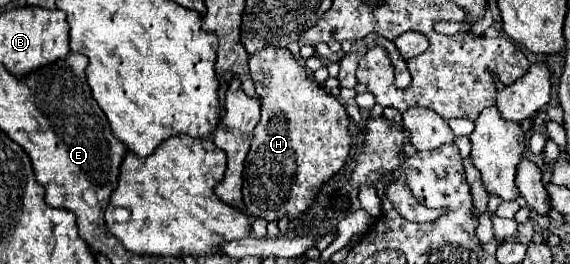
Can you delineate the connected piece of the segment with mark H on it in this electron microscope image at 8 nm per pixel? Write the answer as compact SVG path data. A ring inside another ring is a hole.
M270 46L260 50L250 58L248 68L256 92L260 94L262 118L254 128L254 140L244 166L244 204L252 216L264 218L268 222L278 222L284 216L296 220L314 204L322 184L330 180L348 160L352 144L348 136L348 114L338 98L308 78L304 66L298 64L298 60L286 48Z

